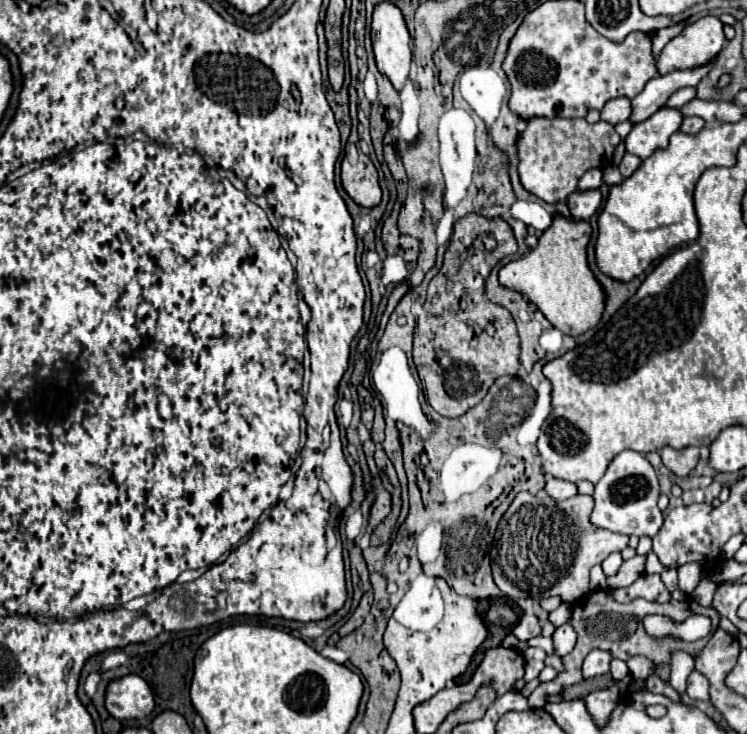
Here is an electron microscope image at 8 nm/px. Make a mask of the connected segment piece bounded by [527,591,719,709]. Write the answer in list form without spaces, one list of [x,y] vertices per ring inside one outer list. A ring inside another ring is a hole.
[[[595,591],[595,593],[589,593],[587,599],[583,601],[577,601],[577,605],[573,607],[573,615],[571,615],[571,625],[575,627],[577,631],[577,645],[575,649],[563,657],[563,665],[565,665],[565,673],[559,673],[557,679],[553,679],[551,683],[541,683],[529,697],[529,707],[535,709],[535,707],[543,707],[547,703],[547,697],[551,695],[559,695],[565,687],[569,685],[575,685],[575,683],[581,683],[583,681],[583,675],[581,675],[581,663],[585,659],[585,655],[591,651],[591,649],[603,649],[603,651],[609,651],[611,657],[619,657],[623,661],[627,661],[629,657],[633,655],[645,655],[649,659],[653,659],[657,665],[661,663],[669,663],[669,657],[675,649],[681,649],[681,651],[687,651],[689,655],[697,655],[705,643],[709,641],[709,637],[701,639],[701,641],[695,641],[695,643],[687,643],[687,641],[681,641],[681,639],[673,639],[673,637],[665,637],[665,639],[655,639],[653,635],[647,635],[645,627],[643,627],[643,617],[647,615],[665,615],[673,621],[683,621],[687,619],[689,615],[707,615],[711,621],[713,621],[713,629],[719,627],[719,615],[715,609],[705,609],[701,607],[697,601],[693,599],[685,599],[685,601],[675,601],[671,599],[669,603],[665,605],[659,605],[659,603],[649,603],[645,599],[635,599],[631,603],[617,603],[613,601],[609,595],[605,595],[603,591]]]

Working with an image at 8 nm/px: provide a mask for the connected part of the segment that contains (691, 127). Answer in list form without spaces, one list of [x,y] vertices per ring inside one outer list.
[[[685,117],[683,123],[681,123],[681,131],[683,133],[689,133],[689,135],[699,133],[703,127],[705,127],[705,121],[699,119],[699,117]]]

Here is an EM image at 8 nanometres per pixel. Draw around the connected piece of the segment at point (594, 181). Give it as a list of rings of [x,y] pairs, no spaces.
[[[589,169],[581,179],[579,179],[579,189],[577,191],[589,191],[589,189],[599,189],[601,187],[601,171],[599,169]]]

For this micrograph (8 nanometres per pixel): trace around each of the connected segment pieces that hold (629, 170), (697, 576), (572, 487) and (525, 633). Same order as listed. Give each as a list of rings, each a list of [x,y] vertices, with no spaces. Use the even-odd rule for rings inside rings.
[[[625,153],[623,161],[621,161],[621,165],[619,165],[619,171],[621,171],[621,175],[623,175],[623,177],[631,177],[631,175],[639,169],[639,165],[641,165],[641,159],[639,159],[637,155]]]
[[[687,563],[679,567],[679,589],[681,591],[685,591],[687,595],[693,593],[699,581],[701,581],[701,567],[697,563]]]
[[[547,477],[545,491],[547,491],[553,499],[563,501],[563,499],[569,499],[569,497],[577,495],[577,485],[571,483],[571,481],[563,481],[563,479],[555,479],[555,477]]]
[[[525,613],[519,623],[513,627],[511,631],[517,639],[523,639],[523,641],[529,641],[531,637],[537,637],[541,635],[541,625],[539,625],[539,619],[533,615],[533,613]]]

